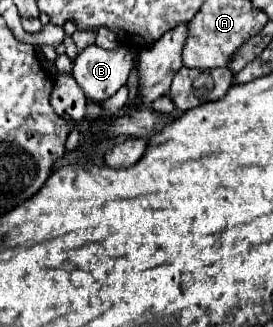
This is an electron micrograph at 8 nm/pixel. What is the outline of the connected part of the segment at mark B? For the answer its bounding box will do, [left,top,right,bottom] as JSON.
[71,45,133,103]

